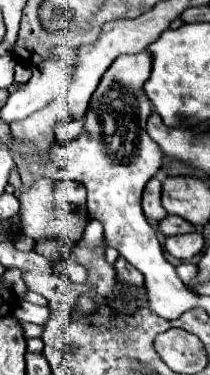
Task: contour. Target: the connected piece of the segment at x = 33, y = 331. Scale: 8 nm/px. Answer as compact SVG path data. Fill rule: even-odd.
M19 321L19 325L21 325L23 335L27 339L31 339L31 337L43 337L43 331L45 331L43 325L33 325L33 323L27 323L27 321Z

